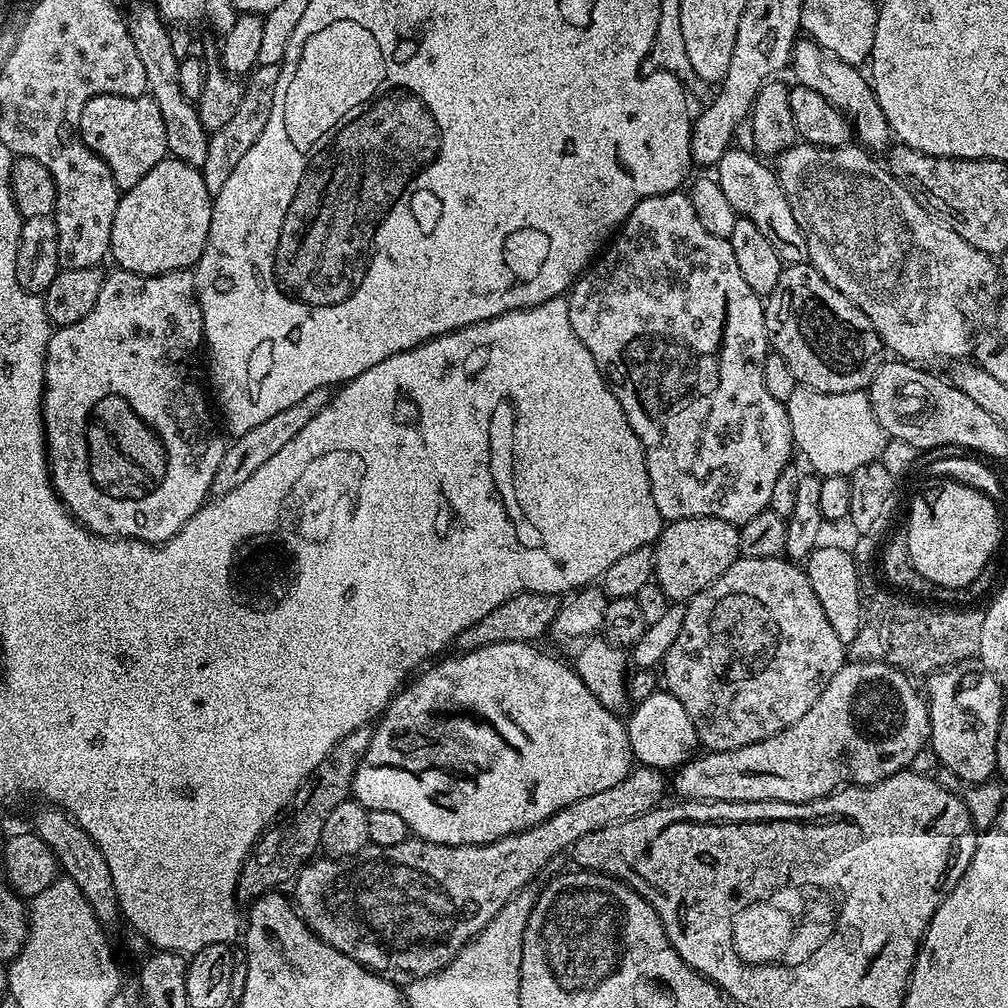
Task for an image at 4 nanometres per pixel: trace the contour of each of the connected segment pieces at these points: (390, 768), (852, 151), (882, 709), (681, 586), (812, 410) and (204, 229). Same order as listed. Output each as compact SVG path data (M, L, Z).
M494 642L490 646L460 652L455 654L456 656L445 655L428 666L433 668L425 667L415 677L416 681L413 679L407 687L392 697L378 723L372 728L370 746L360 759L358 770L352 778L351 795L369 812L390 810L391 813L398 814L398 818L406 822L413 837L435 844L466 846L489 844L513 836L516 832L524 832L542 823L546 818L558 814L558 810L570 806L570 802L578 802L578 798L590 798L590 794L599 794L602 790L610 790L610 786L618 786L618 782L622 782L622 778L626 778L634 767L627 723L623 719L619 720L621 717L617 713L604 708L602 702L598 702L598 698L590 694L586 682L582 682L571 663L563 664L562 661L555 660L550 653L539 652L536 647L535 643Z
M797 142L792 147L780 153L778 163L774 171L780 177L780 185L786 194L786 202L790 202L790 210L794 210L794 222L798 222L801 234L806 238L808 247L808 260L811 265L818 269L822 277L841 291L854 305L862 310L863 314L873 323L874 330L880 335L885 349L893 357L907 360L917 366L932 366L935 360L948 360L955 362L967 357L974 348L974 331L972 324L968 321L967 308L976 300L979 292L992 288L998 281L998 264L989 253L971 248L961 236L947 224L941 222L927 208L923 208L911 194L900 183L888 173L887 167L880 164L873 153L859 146L845 146L842 148L818 148L814 144Z
M849 659L838 670L838 674L834 674L834 678L830 678L830 682L826 686L826 690L822 690L822 694L818 694L818 702L814 702L814 706L810 706L810 710L806 710L806 714L802 714L802 718L798 718L798 722L794 722L794 726L786 726L786 730L782 730L778 734L774 734L770 738L766 738L762 742L754 742L750 746L742 746L733 752L709 752L703 753L701 760L697 758L689 758L675 769L670 776L670 788L677 792L679 799L684 802L695 802L698 800L721 800L722 802L762 802L763 800L781 800L782 802L790 802L791 804L804 804L807 800L817 800L823 796L829 796L831 792L837 791L845 786L859 786L862 784L877 784L886 778L890 778L894 774L905 771L909 767L908 764L920 751L925 751L926 745L929 743L932 731L930 730L930 718L928 717L928 702L923 691L920 692L912 685L913 677L909 673L904 672L901 668L896 668L892 664L885 664L883 660L854 660Z
M713 516L667 521L660 529L652 553L655 583L660 585L669 601L687 602L694 599L699 592L706 590L706 586L726 574L734 561L740 559L739 533L737 525Z
M798 386L794 394L786 402L788 417L790 418L790 430L792 442L797 453L800 452L808 459L808 464L813 473L825 476L851 477L858 466L875 464L881 459L884 447L890 444L889 436L884 433L882 426L874 418L874 410L868 401L867 391L843 392L842 394L830 394L829 392L815 392L812 388Z
M166 158L138 182L129 192L121 195L114 210L114 226L110 230L111 259L116 259L115 267L139 276L161 276L167 272L182 272L191 269L198 261L210 234L210 214L213 193L208 192L204 181L205 173L175 158Z

